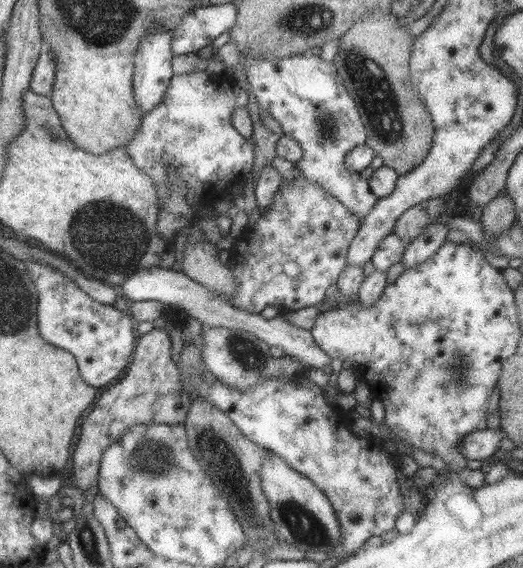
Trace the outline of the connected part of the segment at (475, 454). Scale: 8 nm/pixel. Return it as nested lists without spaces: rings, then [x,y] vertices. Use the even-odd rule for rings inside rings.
[[[500,429],[474,430],[460,439],[460,450],[464,459],[491,461],[499,455],[500,439],[504,439],[504,431]]]

